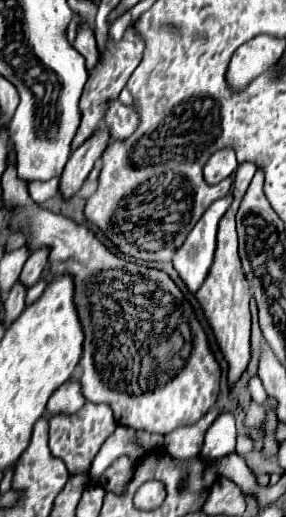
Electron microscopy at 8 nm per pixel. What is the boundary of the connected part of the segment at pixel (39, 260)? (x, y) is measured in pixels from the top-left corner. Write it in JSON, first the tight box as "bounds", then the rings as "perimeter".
{"bounds":[20,248,48,288],"perimeter":[[[46,248],[34,250],[34,252],[30,254],[30,258],[26,260],[24,268],[22,268],[20,282],[22,282],[26,288],[34,286],[34,284],[40,280],[42,272],[44,272],[44,268],[46,268],[46,262],[48,262],[48,250],[46,250]]]}

